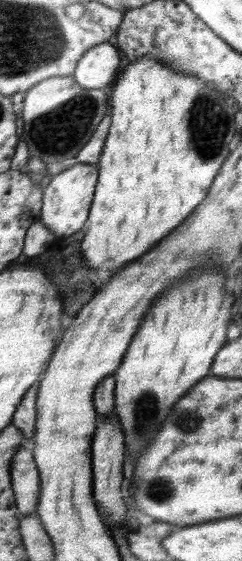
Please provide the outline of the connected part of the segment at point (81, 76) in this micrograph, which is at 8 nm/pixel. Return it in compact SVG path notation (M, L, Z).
M109 41L90 48L78 60L73 78L83 88L111 88L121 64L118 51Z

